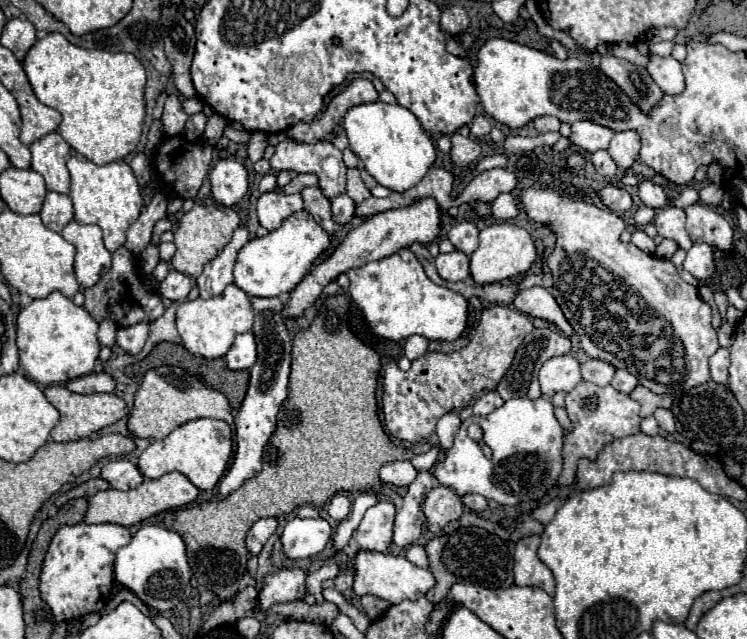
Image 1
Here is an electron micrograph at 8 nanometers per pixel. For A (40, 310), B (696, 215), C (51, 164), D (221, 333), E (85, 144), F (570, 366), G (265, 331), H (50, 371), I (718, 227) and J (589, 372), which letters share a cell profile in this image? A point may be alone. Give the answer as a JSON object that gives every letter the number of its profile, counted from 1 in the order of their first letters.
{"A":1,"B":2,"C":3,"D":4,"E":5,"F":6,"G":7,"H":1,"I":2,"J":8}

